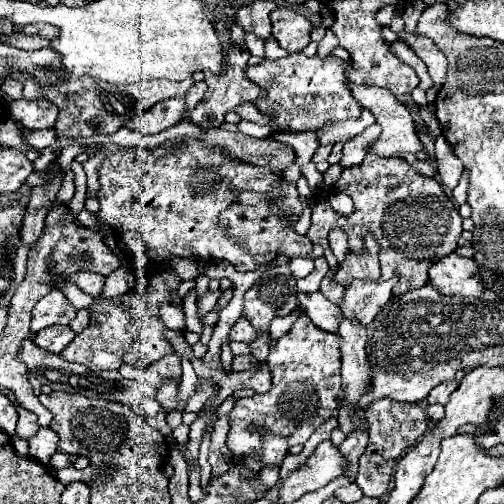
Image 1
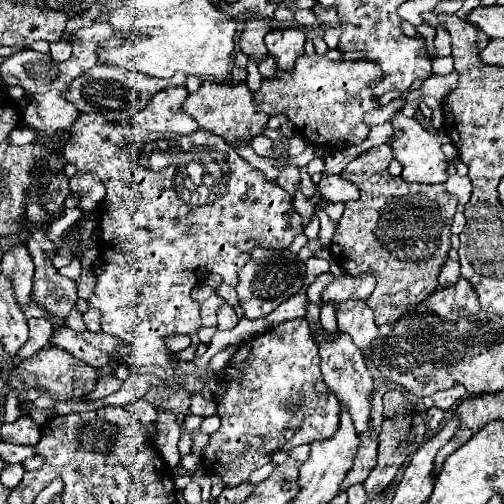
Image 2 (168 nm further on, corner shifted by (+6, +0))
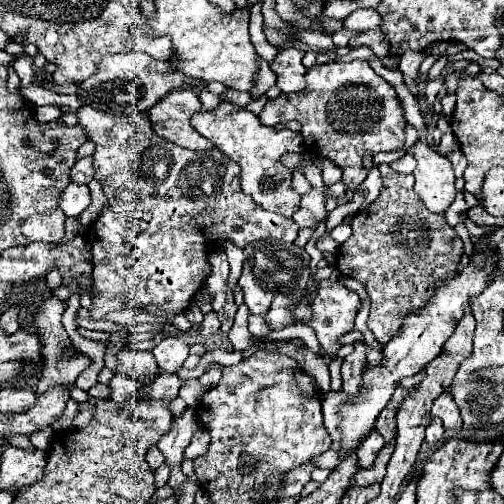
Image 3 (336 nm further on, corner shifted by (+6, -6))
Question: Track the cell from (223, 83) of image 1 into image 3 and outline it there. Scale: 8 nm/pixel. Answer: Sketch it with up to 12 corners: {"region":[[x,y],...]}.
{"region":[[224,100],[190,126],[242,168],[240,186],[290,218],[300,194],[284,152],[302,134],[258,122]]}

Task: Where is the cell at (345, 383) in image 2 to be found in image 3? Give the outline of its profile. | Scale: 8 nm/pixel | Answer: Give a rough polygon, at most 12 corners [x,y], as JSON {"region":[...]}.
{"region":[[372,428],[358,448],[362,468],[370,468],[384,446],[382,436]]}

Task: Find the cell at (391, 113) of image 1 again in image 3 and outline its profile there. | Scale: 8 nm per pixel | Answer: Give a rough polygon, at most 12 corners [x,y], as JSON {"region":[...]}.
{"region":[[424,142],[410,154],[414,192],[430,212],[456,196],[452,164]]}

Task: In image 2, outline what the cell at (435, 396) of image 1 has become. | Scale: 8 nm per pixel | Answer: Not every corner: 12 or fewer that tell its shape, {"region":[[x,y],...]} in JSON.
{"region":[[462,386],[436,392],[432,406],[450,410],[466,398]]}

